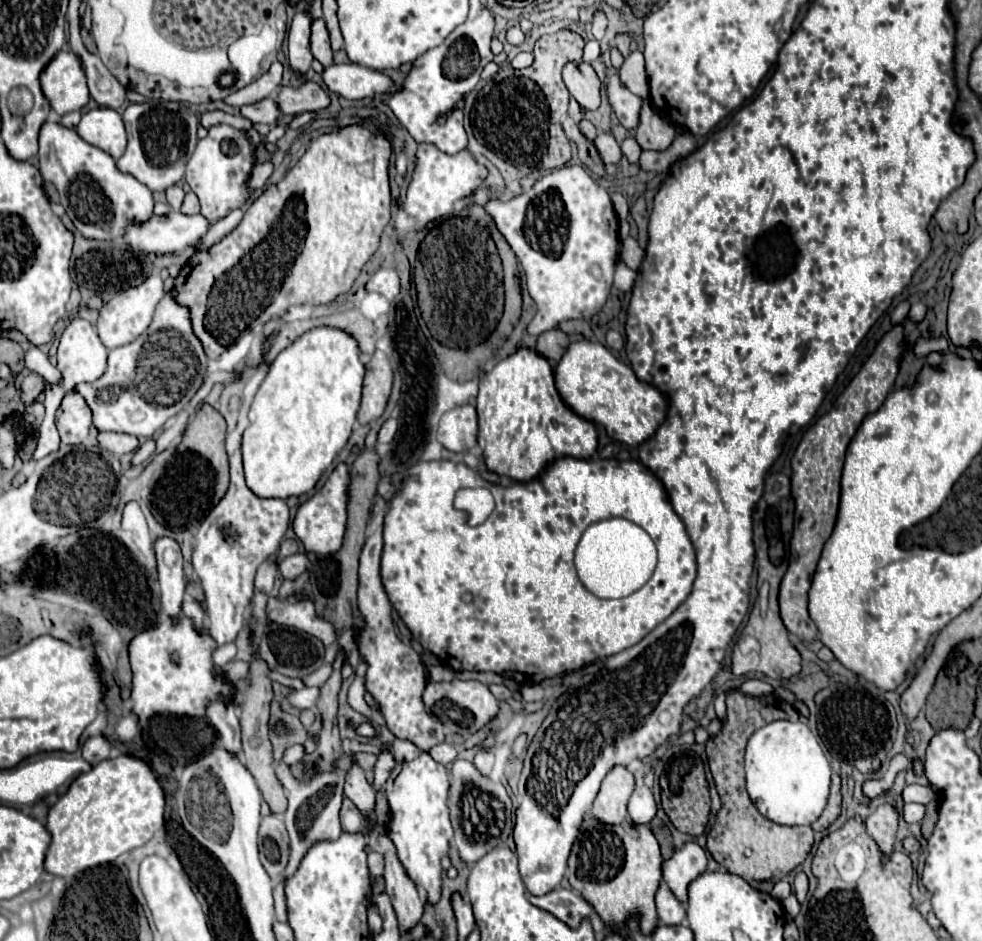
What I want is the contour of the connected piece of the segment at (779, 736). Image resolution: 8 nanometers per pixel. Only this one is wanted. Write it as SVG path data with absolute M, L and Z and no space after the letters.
M773 721L749 739L745 753L747 793L759 813L781 825L811 825L825 809L831 767L819 739L801 721Z

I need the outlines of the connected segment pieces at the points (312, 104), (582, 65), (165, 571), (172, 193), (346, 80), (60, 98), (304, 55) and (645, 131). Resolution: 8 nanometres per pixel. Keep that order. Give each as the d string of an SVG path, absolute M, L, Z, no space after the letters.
M303 83L301 87L281 87L277 105L285 115L297 115L303 111L321 111L331 105L329 93L317 83Z
M585 61L569 63L563 69L563 81L571 93L571 97L585 107L587 111L595 111L601 103L601 81L593 67Z
M155 537L153 541L157 559L157 579L161 587L161 603L165 613L177 617L181 613L181 599L185 595L183 557L175 539Z
M173 185L173 187L169 187L165 193L167 193L167 201L169 201L169 205L173 207L173 211L179 211L179 207L181 207L181 203L183 203L183 197L185 197L183 189L181 189L179 185Z
M355 63L323 67L321 79L329 91L335 91L345 99L379 97L395 89L395 83L383 73Z
M59 51L39 75L41 91L59 117L79 111L89 101L87 79L79 59L73 53Z
M301 11L293 17L293 23L289 27L289 63L293 71L305 73L311 67L313 55L309 45L311 35L311 17L307 11Z
M643 99L643 107L639 113L639 125L635 129L635 141L639 143L639 147L663 151L673 143L675 137L677 137L675 127L667 123L661 115L657 115L649 99Z

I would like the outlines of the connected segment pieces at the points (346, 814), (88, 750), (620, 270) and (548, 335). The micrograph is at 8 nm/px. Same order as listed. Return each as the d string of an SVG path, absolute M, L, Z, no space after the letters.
M343 797L343 805L341 805L341 825L343 825L343 831L347 831L347 833L359 833L359 831L363 833L365 831L363 813L347 797Z
M95 735L95 737L89 737L81 749L81 755L87 763L91 765L97 765L99 761L107 759L111 753L111 743L103 737L103 735Z
M623 259L617 261L617 269L615 269L615 287L623 293L631 291L633 289L633 283L635 283L635 271L629 269Z
M551 329L551 331L545 331L537 337L535 351L539 355L543 355L551 365L555 365L561 359L561 353L565 351L565 345L569 345L567 335L559 329Z

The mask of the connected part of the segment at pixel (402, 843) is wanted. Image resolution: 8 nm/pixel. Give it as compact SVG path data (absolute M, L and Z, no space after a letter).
M429 753L419 755L411 763L399 765L387 783L387 801L391 809L391 819L387 823L387 837L391 837L397 857L409 875L409 879L427 893L427 901L435 905L441 897L441 857L449 853L449 843L453 839L453 827L449 821L449 777L447 769L437 763Z

